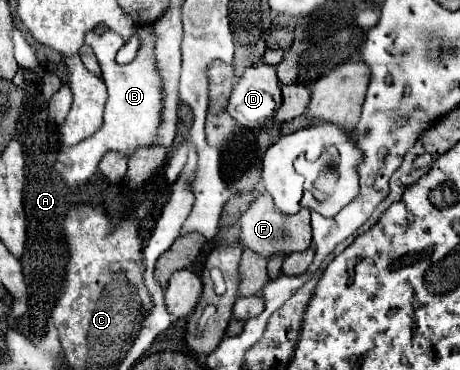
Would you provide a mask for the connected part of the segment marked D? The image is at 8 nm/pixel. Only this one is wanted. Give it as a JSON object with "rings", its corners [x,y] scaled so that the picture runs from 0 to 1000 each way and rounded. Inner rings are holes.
{"rings":[[[559,170],[554,181],[533,186],[524,214],[507,235],[493,300],[520,338],[559,349],[598,311],[598,295],[607,284],[611,241],[598,181]]]}

